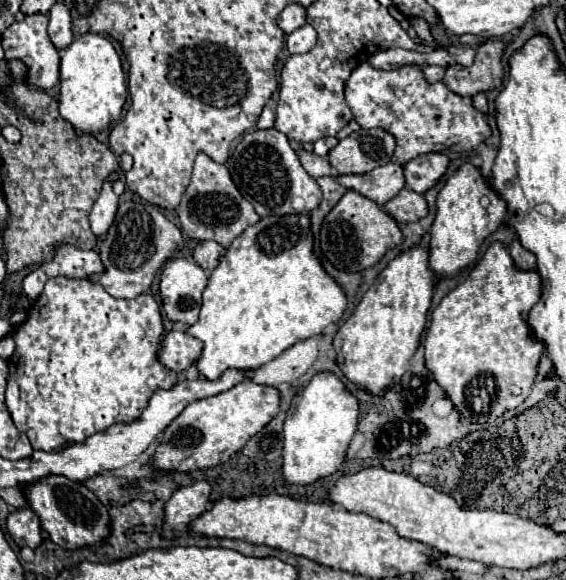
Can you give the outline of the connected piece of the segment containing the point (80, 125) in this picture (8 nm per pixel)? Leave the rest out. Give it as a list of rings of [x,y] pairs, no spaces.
[[[85,33],[77,37],[67,49],[61,51],[61,69],[59,69],[59,113],[69,121],[75,133],[93,135],[109,125],[113,125],[125,105],[127,85],[121,59],[109,41],[109,37],[99,33]]]

